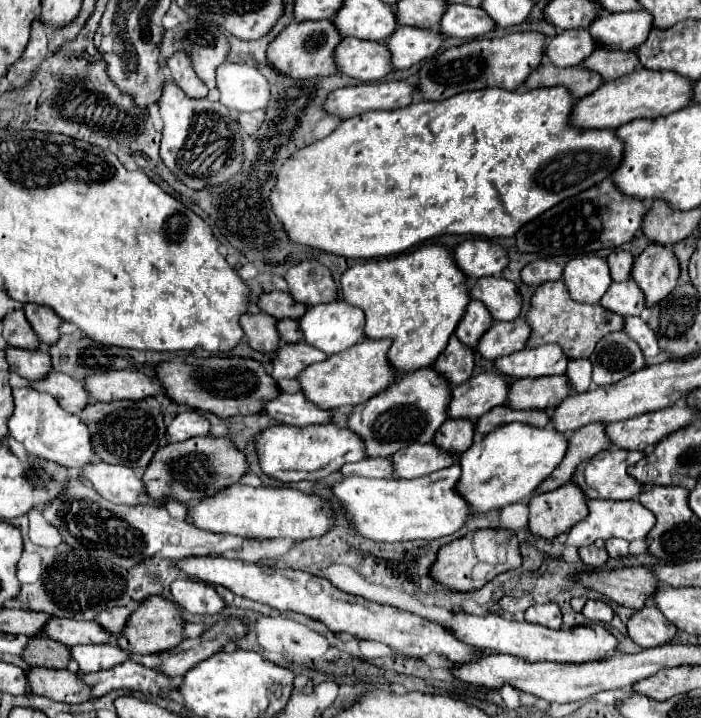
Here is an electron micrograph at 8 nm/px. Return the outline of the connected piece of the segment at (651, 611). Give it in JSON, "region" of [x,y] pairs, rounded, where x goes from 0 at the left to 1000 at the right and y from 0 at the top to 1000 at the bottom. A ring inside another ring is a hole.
{"region":[[[926,837],[920,848],[912,848],[894,865],[894,884],[917,904],[946,898],[960,890],[963,873],[949,862],[949,857]]]}

